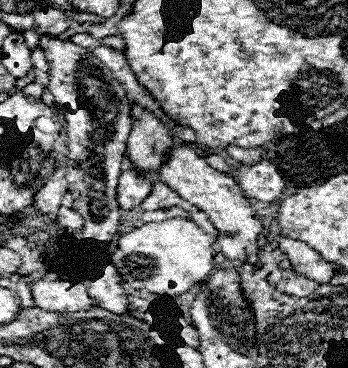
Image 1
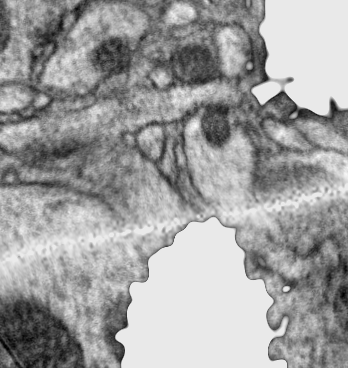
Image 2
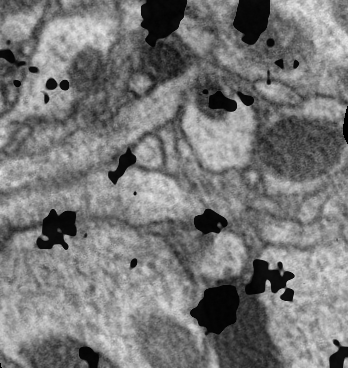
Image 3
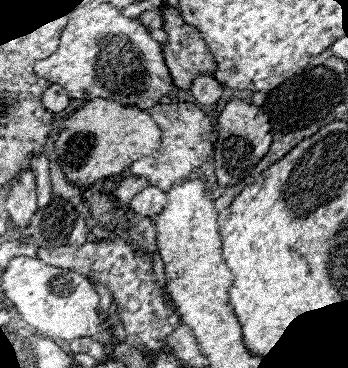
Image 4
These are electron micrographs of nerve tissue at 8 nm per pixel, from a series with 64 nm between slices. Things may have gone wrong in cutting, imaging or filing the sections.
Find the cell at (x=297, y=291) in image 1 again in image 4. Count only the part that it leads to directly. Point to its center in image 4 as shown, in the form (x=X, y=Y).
(x=151, y=19)

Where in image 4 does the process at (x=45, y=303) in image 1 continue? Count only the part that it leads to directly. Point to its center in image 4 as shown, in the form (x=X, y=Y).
(x=22, y=201)

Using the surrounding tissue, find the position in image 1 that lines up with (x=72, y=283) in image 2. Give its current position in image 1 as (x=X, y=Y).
(x=244, y=45)

